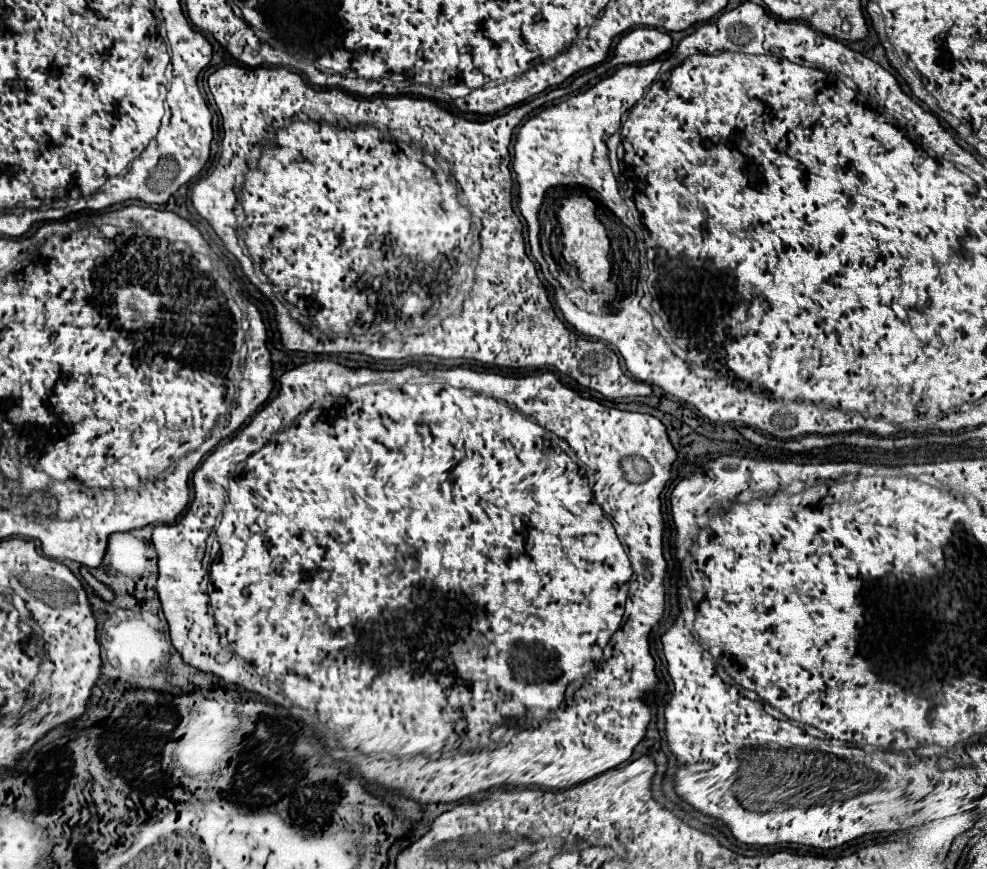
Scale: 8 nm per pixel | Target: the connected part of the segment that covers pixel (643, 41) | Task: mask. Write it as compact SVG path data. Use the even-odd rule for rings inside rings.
M634 28L618 42L614 58L608 62L608 68L616 68L622 64L650 62L658 58L662 52L670 50L672 40L666 32L656 28Z

